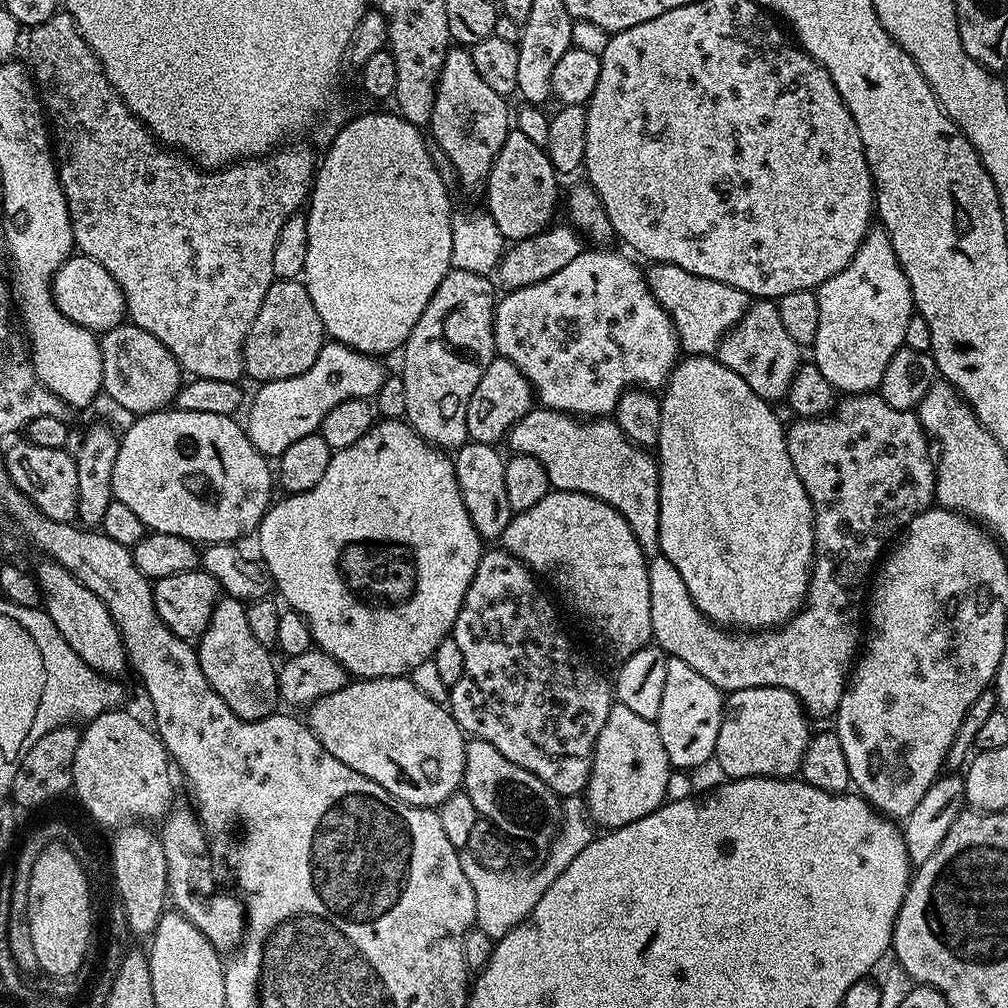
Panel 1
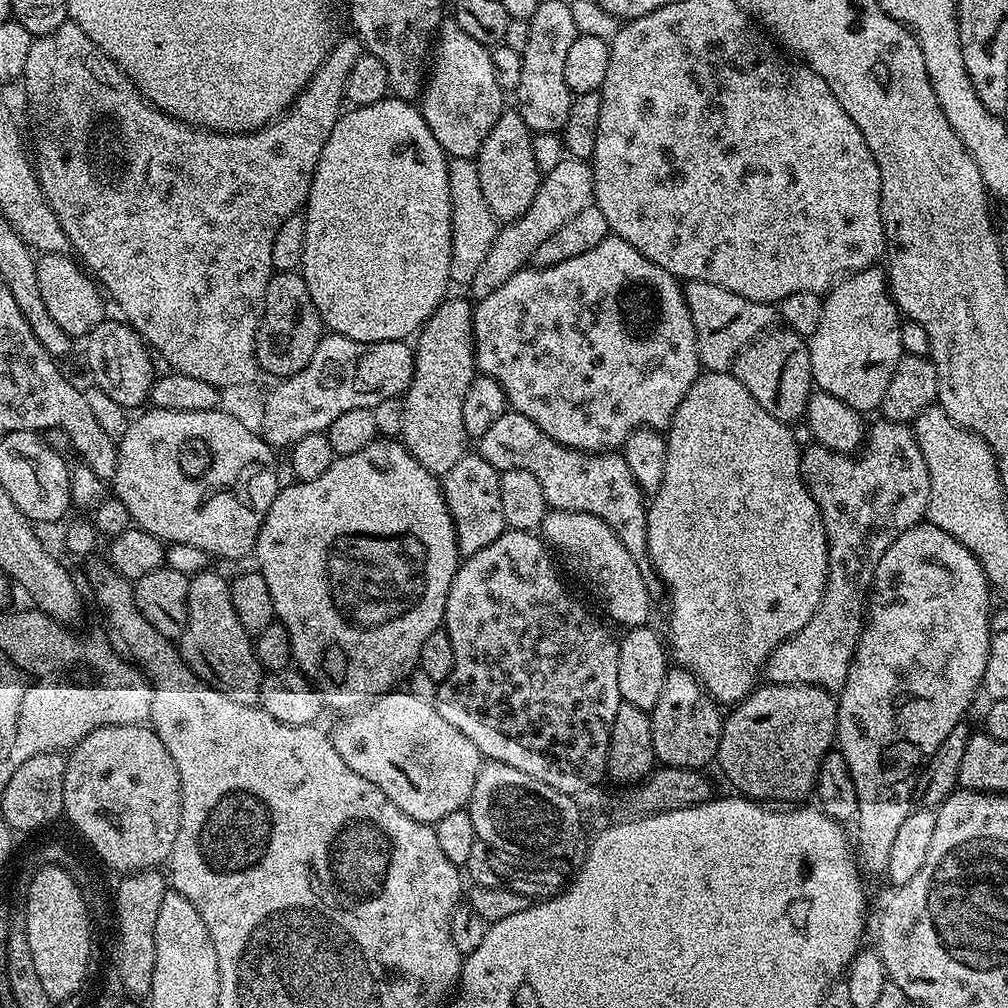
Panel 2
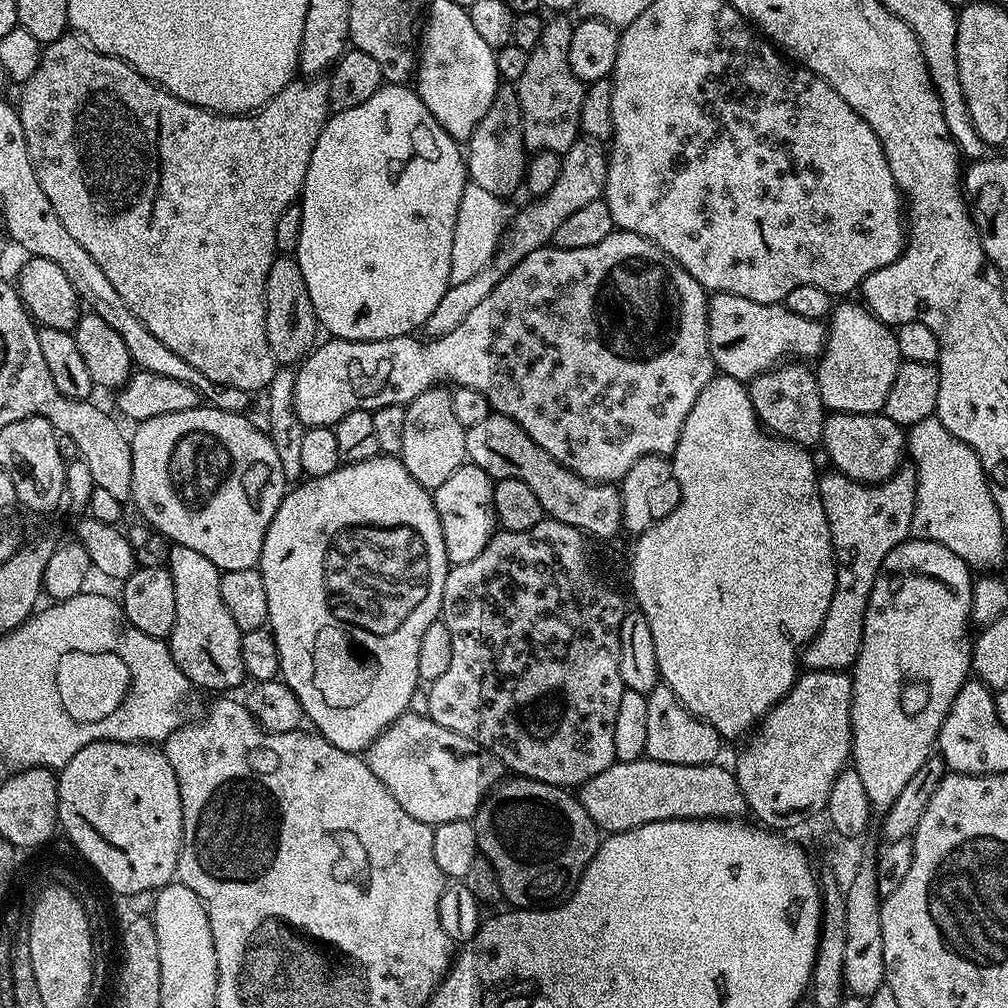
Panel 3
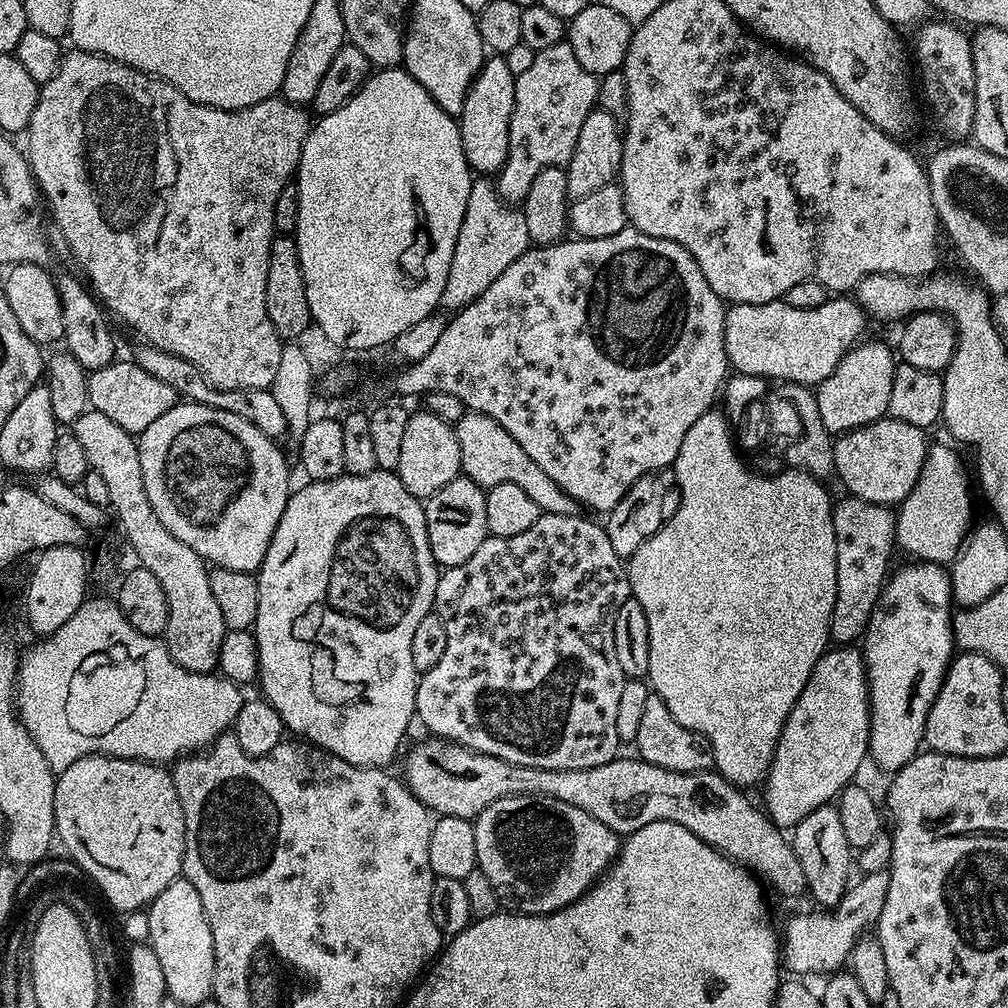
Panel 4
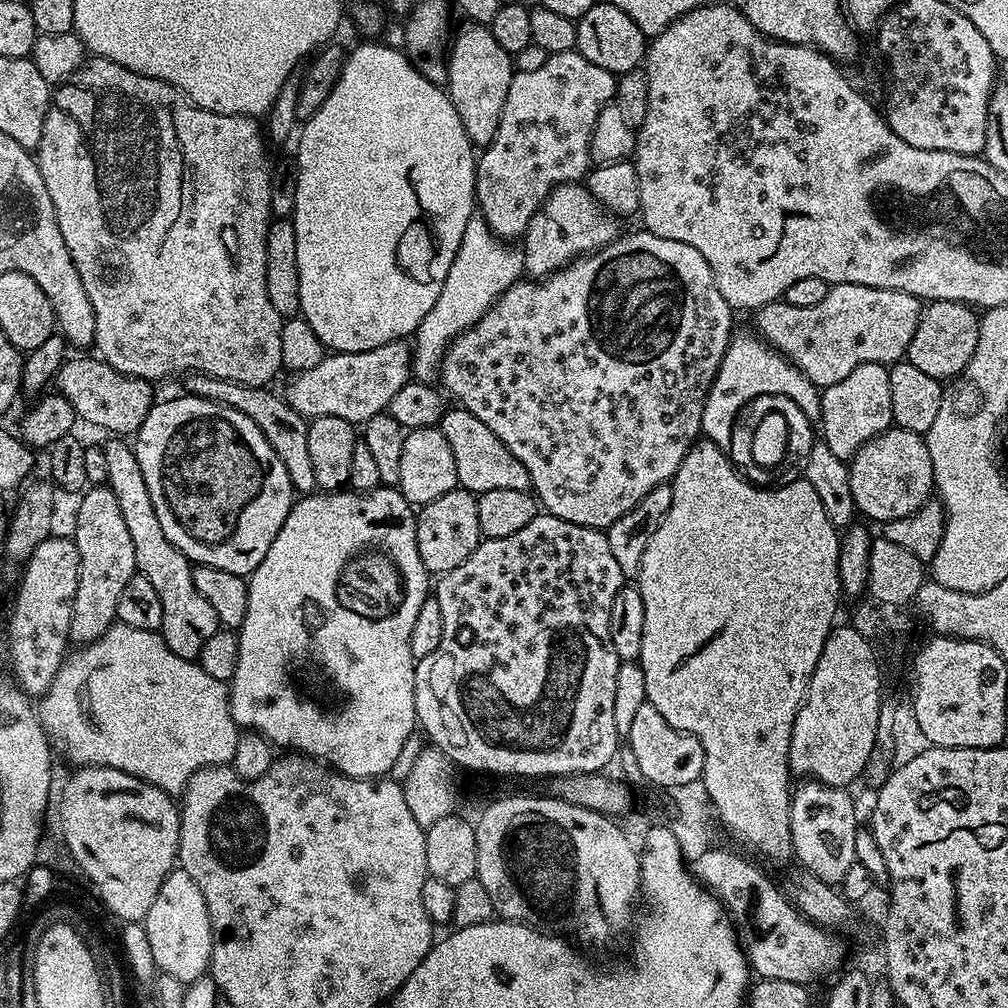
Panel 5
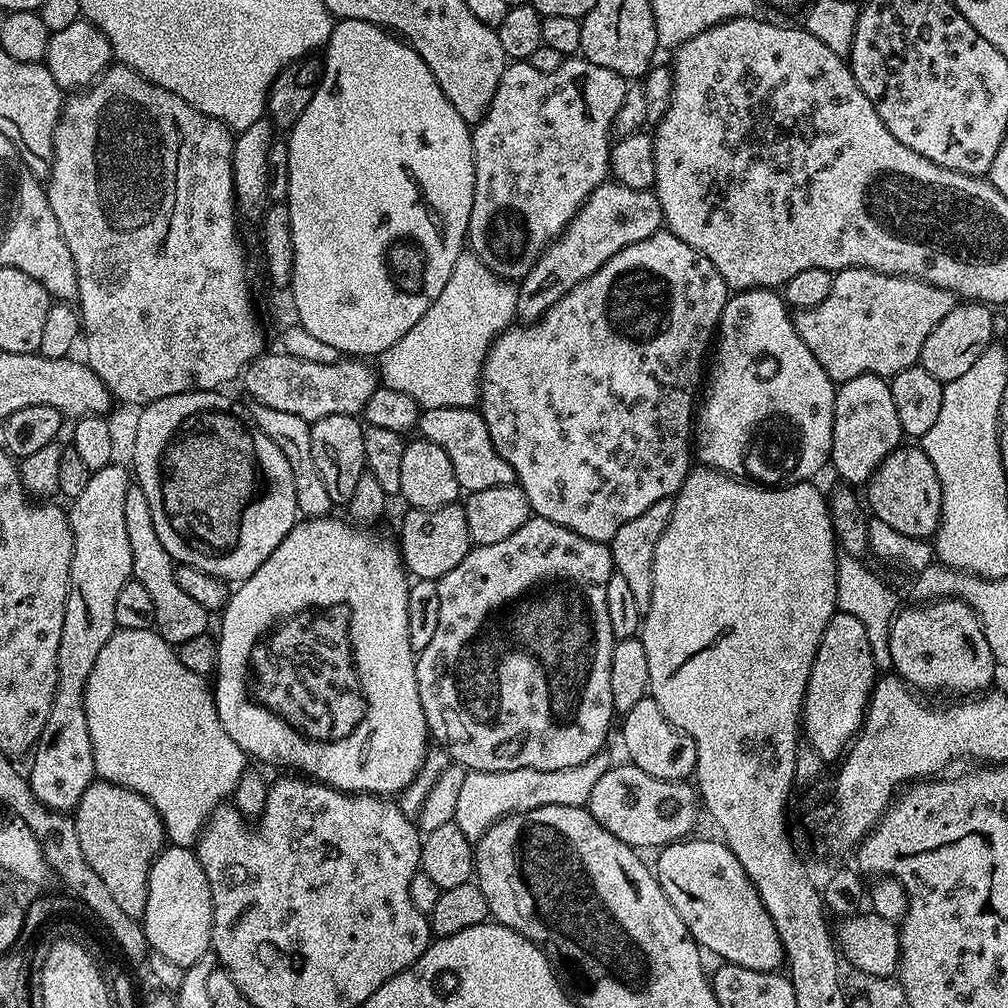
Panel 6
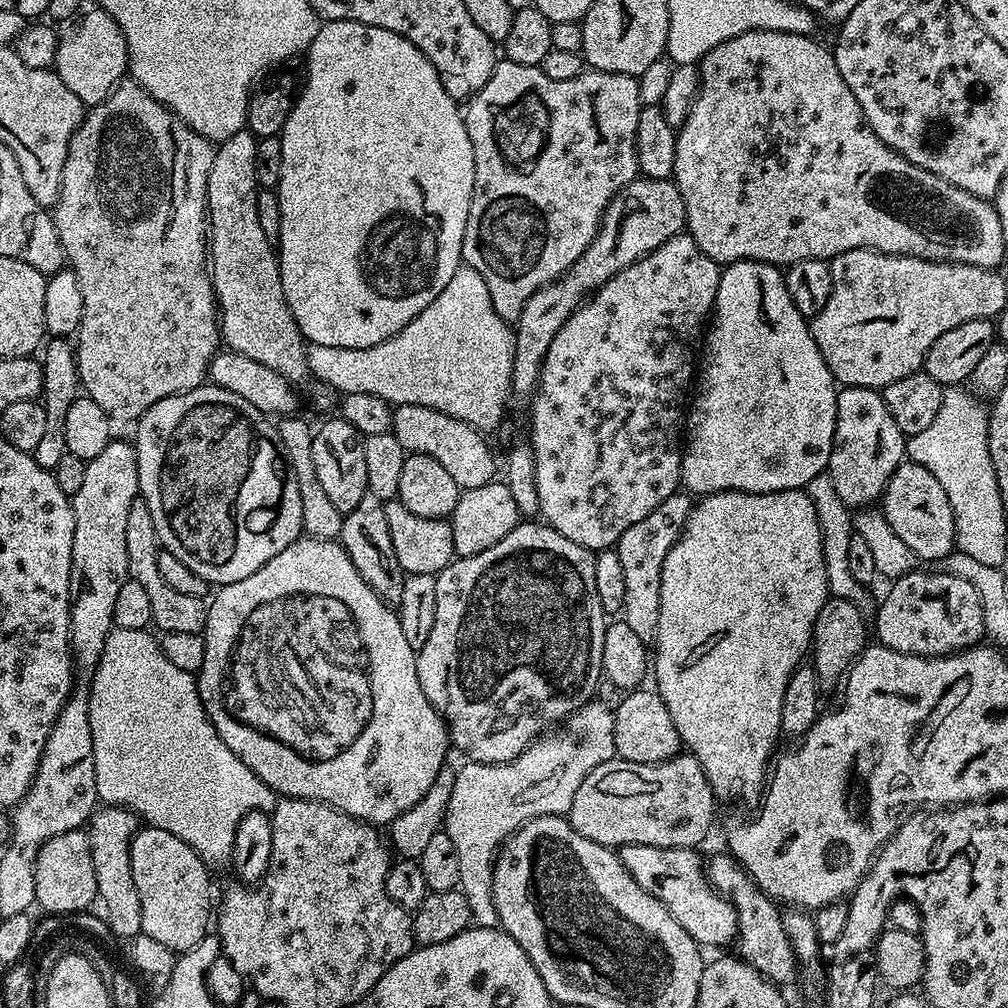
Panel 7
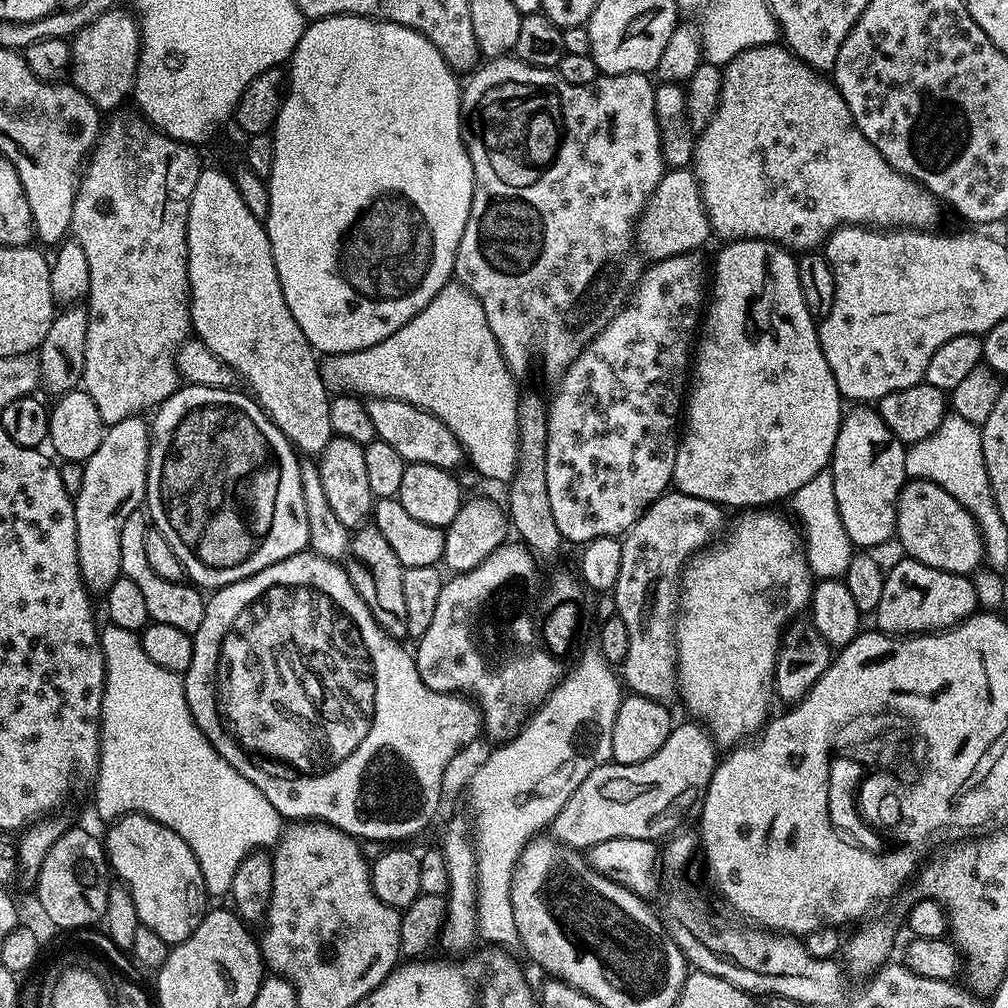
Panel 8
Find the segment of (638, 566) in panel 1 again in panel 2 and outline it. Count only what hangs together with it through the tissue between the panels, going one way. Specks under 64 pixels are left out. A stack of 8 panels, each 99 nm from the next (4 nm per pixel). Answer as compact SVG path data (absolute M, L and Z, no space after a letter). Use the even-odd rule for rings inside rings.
M552 510L544 518L542 535L545 544L555 549L561 561L564 559L578 575L588 579L593 594L608 611L607 619L613 625L621 624L621 629L627 630L643 628L649 623L648 615L651 614L653 605L648 599L646 582L634 563L634 558L630 558L630 550L622 546L618 534L614 534L614 530L610 530L610 526L602 522L602 518L574 510Z

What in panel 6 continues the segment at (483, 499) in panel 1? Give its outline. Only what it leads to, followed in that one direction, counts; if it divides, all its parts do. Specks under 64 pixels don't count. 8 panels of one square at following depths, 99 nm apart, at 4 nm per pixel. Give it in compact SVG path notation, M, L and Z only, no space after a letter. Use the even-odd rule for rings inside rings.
M463 503L447 504L437 508L408 508L405 511L404 521L400 524L400 559L404 567L415 579L435 580L437 582L473 547L470 538L470 526L466 526L466 510Z

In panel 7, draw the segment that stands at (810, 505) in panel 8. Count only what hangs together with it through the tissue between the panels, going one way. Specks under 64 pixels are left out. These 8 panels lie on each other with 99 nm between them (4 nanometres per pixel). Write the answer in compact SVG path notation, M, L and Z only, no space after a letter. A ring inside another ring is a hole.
M826 474L815 476L806 486L808 497L814 502L814 510L818 514L818 522L824 539L824 561L828 575L828 591L837 600L848 600L851 604L864 606L868 600L869 589L860 584L850 574L850 538L852 535L860 536L866 541L870 554L874 558L877 577L886 578L891 582L900 576L917 571L918 557L894 530L890 530L890 522L886 522L883 511L860 510L855 513L856 528L852 528L852 516L848 505L838 498L838 490L834 490L834 482Z

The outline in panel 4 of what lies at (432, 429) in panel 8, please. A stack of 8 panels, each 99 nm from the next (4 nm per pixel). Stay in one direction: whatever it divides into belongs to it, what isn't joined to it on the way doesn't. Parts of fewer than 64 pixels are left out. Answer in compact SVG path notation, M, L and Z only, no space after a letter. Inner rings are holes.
M465 411L464 417L454 427L460 451L460 470L463 475L478 482L486 490L502 482L514 482L514 486L526 490L526 494L530 494L530 498L538 502L541 513L571 516L577 511L576 501L571 500L561 490L554 482L554 478L549 478L548 475L542 474L542 470L538 470L530 454L526 454L526 450L522 450L522 446L518 446L518 442L514 442L514 438L510 438L510 434L506 434L506 430L498 426L498 422L494 422L494 418L486 414Z

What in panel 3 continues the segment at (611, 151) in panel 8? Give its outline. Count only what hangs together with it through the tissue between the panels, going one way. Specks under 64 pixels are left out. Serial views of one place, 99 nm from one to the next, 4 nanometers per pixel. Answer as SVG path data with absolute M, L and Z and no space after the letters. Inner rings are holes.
M568 18L549 19L544 25L538 46L534 46L534 50L528 54L526 71L523 72L520 80L515 81L516 93L524 115L524 147L529 153L559 152L562 154L581 135L580 111L586 85L583 80L576 77L574 70L570 70L570 34L573 27L573 21L568 21Z

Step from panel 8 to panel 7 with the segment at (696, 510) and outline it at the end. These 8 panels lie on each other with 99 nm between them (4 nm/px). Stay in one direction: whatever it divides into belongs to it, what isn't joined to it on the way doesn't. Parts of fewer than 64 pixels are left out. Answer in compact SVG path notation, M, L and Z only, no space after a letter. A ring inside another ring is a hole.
M678 490L666 502L654 506L642 522L634 522L622 534L622 538L615 544L618 558L622 562L622 571L626 577L626 598L622 618L646 642L656 639L658 614L660 613L660 591L662 590L662 562L666 562L666 554L676 545L676 539L684 529L688 515L692 513L694 500L687 491Z

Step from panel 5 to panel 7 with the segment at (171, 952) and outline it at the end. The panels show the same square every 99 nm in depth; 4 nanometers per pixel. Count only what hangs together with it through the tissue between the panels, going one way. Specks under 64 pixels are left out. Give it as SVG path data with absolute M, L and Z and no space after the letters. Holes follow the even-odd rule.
M144 826L137 831L132 840L132 869L134 870L134 886L138 886L138 899L142 901L141 932L150 934L158 942L170 946L177 954L189 952L198 942L209 935L210 921L214 916L214 900L212 904L212 884L208 881L209 865L182 838L174 838L170 830Z

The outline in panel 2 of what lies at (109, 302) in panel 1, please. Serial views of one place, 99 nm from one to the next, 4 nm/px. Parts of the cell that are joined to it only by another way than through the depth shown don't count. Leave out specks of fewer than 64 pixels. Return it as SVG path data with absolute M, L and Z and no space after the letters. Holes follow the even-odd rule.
M59 252L41 255L36 261L36 269L38 270L38 290L42 290L46 310L50 310L54 322L58 322L58 326L62 326L62 330L66 330L68 336L87 337L88 333L94 330L94 326L98 326L105 320L105 297L97 281L71 255Z

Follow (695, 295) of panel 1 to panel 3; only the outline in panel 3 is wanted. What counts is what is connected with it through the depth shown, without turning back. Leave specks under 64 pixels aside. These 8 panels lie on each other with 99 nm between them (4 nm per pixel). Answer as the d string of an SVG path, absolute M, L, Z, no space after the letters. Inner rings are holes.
M725 292L711 293L708 301L708 337L717 373L745 382L764 372L771 372L789 358L815 361L826 347L826 328L821 321L801 318L783 302L750 302L750 298L738 298L738 294Z

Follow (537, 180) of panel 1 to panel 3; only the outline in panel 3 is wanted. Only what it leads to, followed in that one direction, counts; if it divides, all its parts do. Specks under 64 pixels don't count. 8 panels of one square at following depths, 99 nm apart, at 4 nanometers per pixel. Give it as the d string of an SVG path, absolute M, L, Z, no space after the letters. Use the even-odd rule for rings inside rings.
M501 83L490 110L478 122L473 134L466 141L466 176L471 183L490 190L490 194L511 197L511 192L521 191L526 167L524 147L524 115L516 85Z

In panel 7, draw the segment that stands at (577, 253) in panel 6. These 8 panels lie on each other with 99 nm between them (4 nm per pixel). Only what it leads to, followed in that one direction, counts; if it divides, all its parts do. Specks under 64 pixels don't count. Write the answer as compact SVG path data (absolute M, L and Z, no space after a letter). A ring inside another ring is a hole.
M634 179L610 201L604 210L604 217L600 219L596 237L592 239L590 246L586 246L578 262L571 264L552 283L537 290L526 302L526 306L522 306L522 314L514 321L516 349L510 396L515 403L517 400L524 406L531 405L542 374L542 362L550 350L550 342L554 342L554 334L562 330L573 312L607 280L614 278L614 274L638 262L646 254L658 250L658 246L670 242L670 238L681 235L686 228L685 218L686 206L682 202L682 194L671 179Z

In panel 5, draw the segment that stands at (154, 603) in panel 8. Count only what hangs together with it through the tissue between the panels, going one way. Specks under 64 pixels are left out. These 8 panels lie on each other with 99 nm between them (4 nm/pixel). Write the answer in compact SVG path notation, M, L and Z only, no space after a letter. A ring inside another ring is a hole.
M120 438L109 440L112 441L103 445L106 467L110 470L106 487L114 494L114 498L118 498L118 507L122 509L126 530L130 530L130 538L134 541L136 571L150 581L150 586L154 586L154 591L158 593L158 599L162 602L162 626L158 631L163 636L166 646L170 646L170 650L178 658L196 660L202 646L206 646L206 642L215 632L221 631L222 625L214 614L214 609L210 607L210 602L206 602L206 598L202 598L202 594L198 594L198 589L194 586L192 561L184 557L182 550L173 546L166 534L162 534L162 522L158 522L158 514L154 514L154 502L150 502L150 490L146 490L146 478L142 478L142 466L138 466L133 445Z

